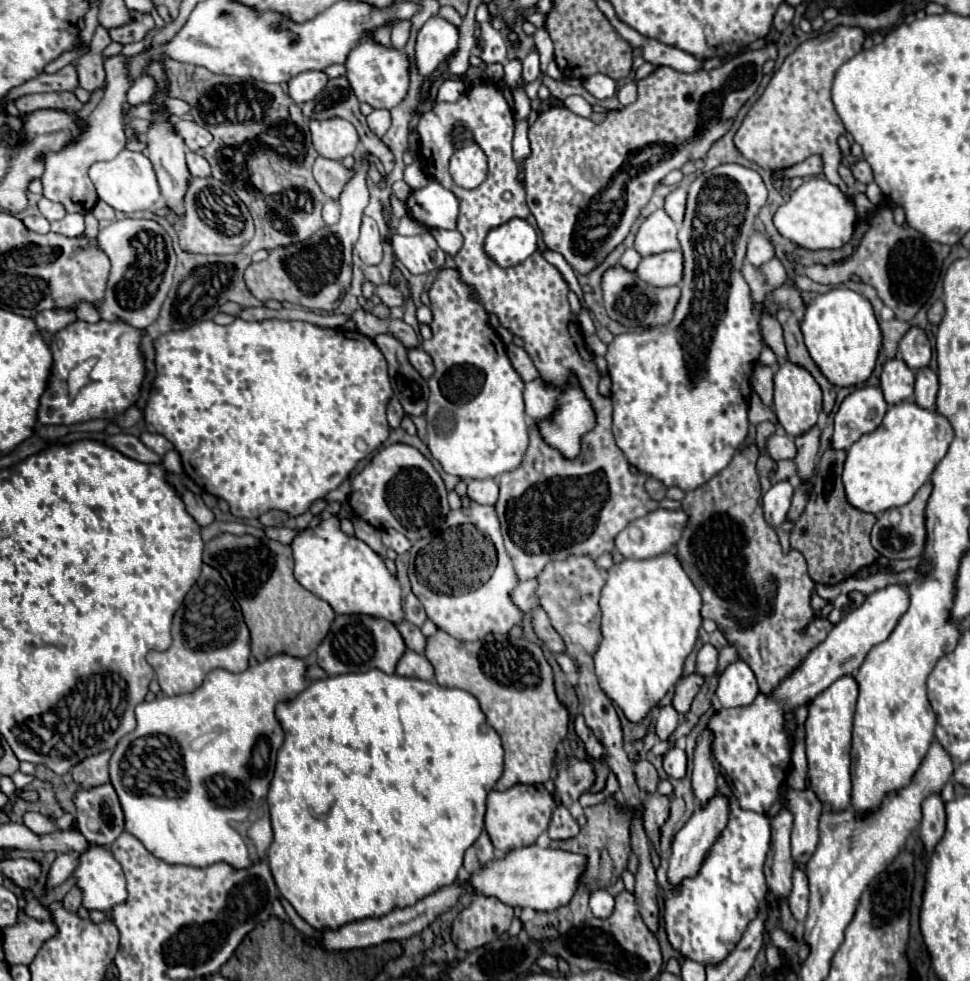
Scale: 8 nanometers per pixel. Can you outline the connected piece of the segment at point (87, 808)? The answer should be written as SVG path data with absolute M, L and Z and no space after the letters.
M111 783L75 795L77 829L91 847L109 847L125 829L123 809Z

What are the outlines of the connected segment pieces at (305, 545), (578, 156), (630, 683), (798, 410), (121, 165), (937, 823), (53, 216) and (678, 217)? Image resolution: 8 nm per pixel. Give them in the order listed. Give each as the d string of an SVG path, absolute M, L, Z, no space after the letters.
M337 517L323 519L317 527L299 531L291 541L291 549L295 557L295 579L319 599L327 601L335 613L365 613L393 623L403 619L401 587L399 581L387 571L385 559L365 541L343 533Z
M773 43L759 51L745 51L711 71L679 73L671 67L659 67L649 77L637 81L639 97L633 105L609 111L599 125L571 113L567 107L551 107L539 113L535 125L529 127L531 157L523 169L527 205L537 219L545 245L559 251L577 273L595 269L627 237L661 177L673 169L681 169L687 161L705 159L713 143L731 129L743 103L757 91L763 79L761 67L767 59L777 59L777 47Z
M673 551L661 553L651 559L631 561L623 559L607 571L607 581L601 591L599 607L603 609L603 639L599 643L595 659L595 671L601 689L621 707L629 721L641 721L645 715L665 697L665 693L681 679L683 663L693 651L701 627L701 595L695 589L689 575L683 571L681 561Z
M785 361L783 365L779 365L779 369L775 373L775 415L781 423L781 427L789 435L797 437L797 435L809 431L817 423L821 409L823 409L821 389L815 383L815 379L809 375L809 371L805 371L803 367L797 367L791 361Z
M123 149L115 159L111 161L97 161L89 167L89 177L97 189L97 195L101 201L111 205L115 211L133 213L141 209L151 209L161 201L159 183L155 177L155 171L151 167L151 161L143 153L133 153Z
M931 795L923 803L923 819L919 827L919 837L925 845L927 855L933 853L935 845L945 835L945 805L939 795Z
M45 197L39 201L39 211L51 223L57 219L63 219L63 215L65 215L65 209L59 203L49 203L49 199L45 199Z
M677 187L675 191L671 191L665 199L665 211L667 215L677 223L681 225L683 223L683 215L685 215L685 205L687 205L687 191Z

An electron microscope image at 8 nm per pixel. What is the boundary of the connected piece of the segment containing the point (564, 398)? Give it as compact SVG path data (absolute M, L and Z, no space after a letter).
M569 375L565 387L559 389L553 383L537 377L535 381L525 383L523 399L525 399L525 415L539 429L541 439L549 447L557 449L569 461L579 457L581 455L581 439L583 439L583 435L587 435L597 425L595 409L593 409L591 401L585 397L583 389L579 385L579 379L575 375Z

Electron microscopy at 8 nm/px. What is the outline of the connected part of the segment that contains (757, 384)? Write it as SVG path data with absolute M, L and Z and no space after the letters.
M755 365L753 375L751 375L751 385L755 393L761 397L761 401L771 407L773 405L773 371L771 367L761 367Z

